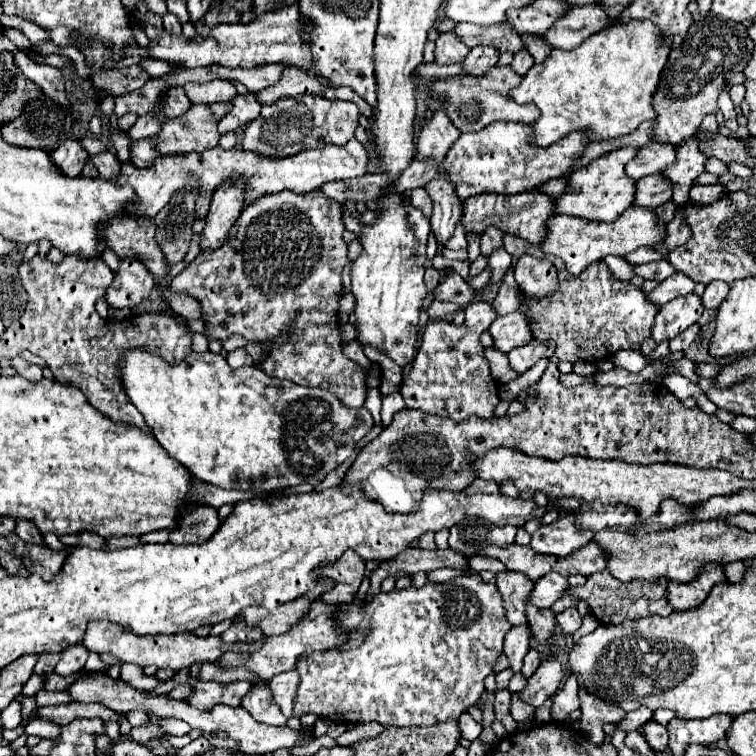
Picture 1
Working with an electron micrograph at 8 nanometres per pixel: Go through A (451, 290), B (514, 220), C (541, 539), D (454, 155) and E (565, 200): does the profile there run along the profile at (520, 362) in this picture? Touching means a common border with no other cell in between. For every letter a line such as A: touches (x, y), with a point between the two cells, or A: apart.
A: apart
B: apart
C: apart
D: apart
E: apart

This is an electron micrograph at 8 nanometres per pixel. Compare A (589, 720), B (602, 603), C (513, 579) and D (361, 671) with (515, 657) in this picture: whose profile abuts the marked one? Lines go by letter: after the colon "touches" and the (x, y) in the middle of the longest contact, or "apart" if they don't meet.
A: apart
B: apart
C: touches (521, 625)
D: touches (504, 639)

